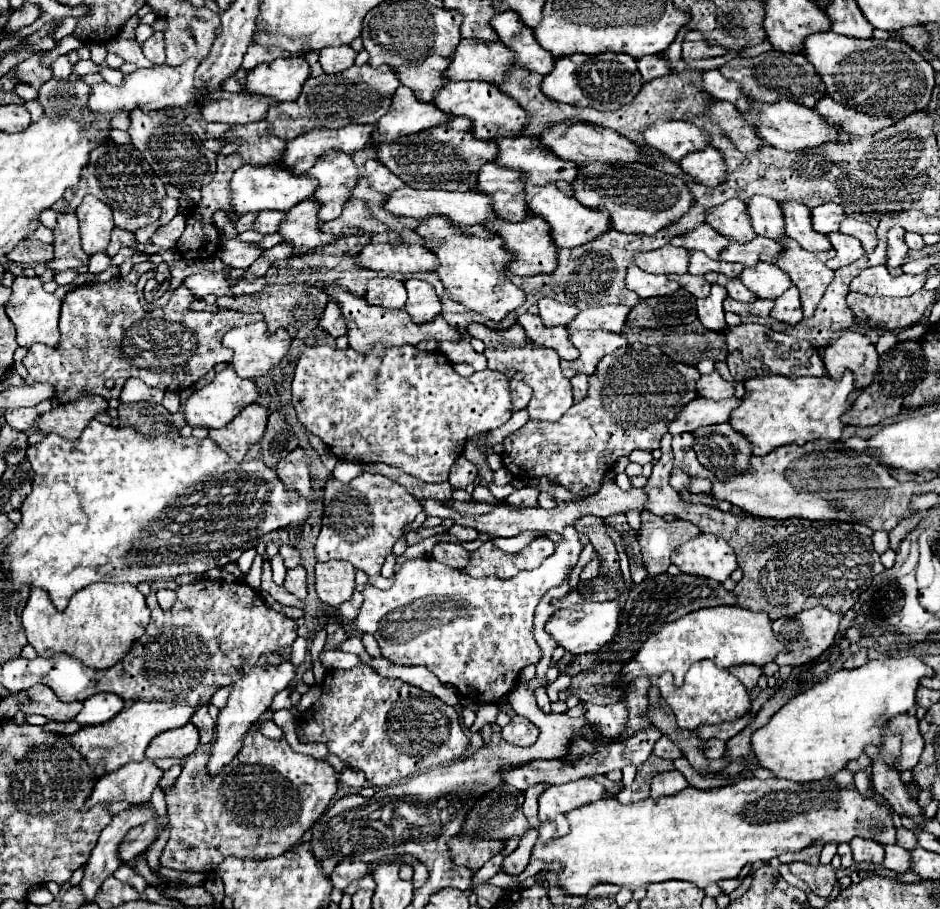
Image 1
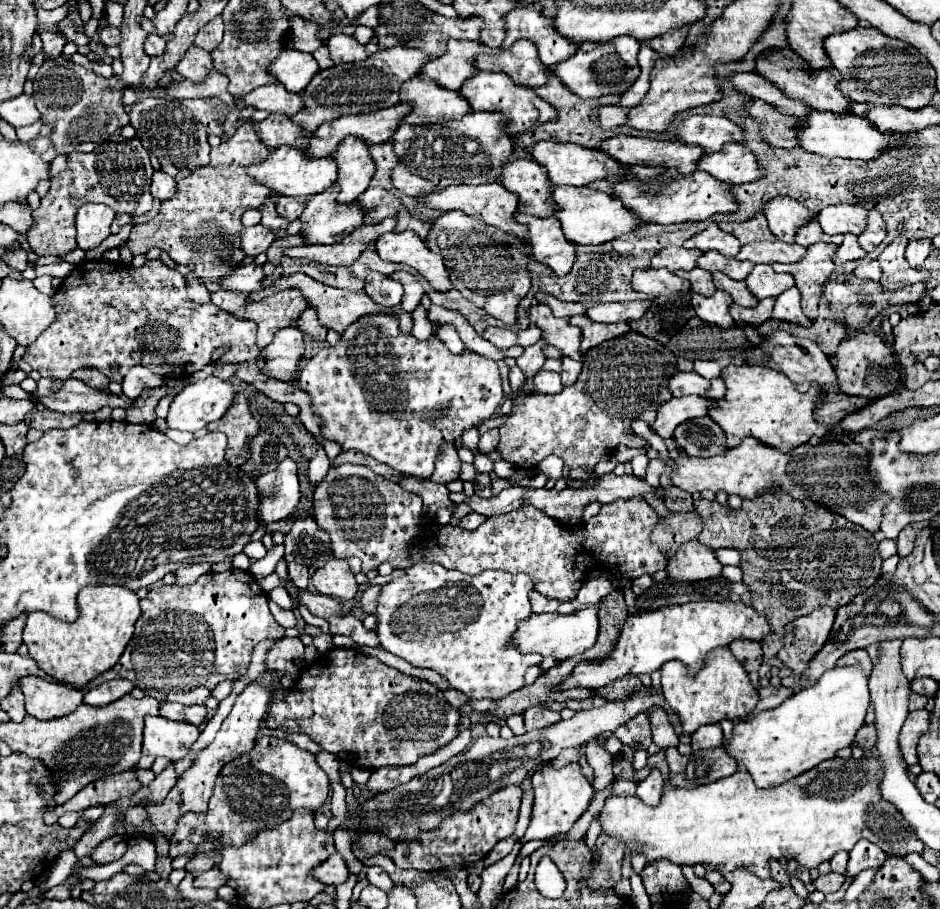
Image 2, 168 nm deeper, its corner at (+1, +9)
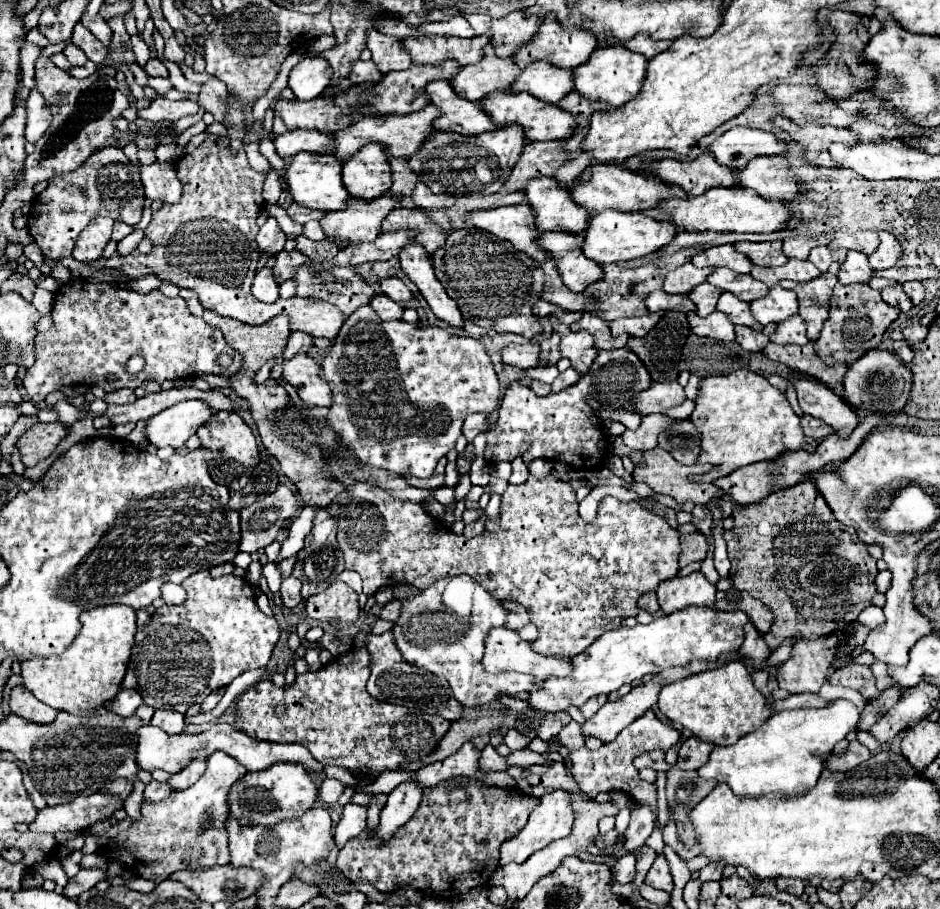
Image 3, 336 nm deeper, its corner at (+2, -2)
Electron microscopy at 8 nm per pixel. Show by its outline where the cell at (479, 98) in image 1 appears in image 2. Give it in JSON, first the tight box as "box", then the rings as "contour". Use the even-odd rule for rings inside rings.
{"box":[458,71,556,137],"contour":[[[478,71],[474,77],[466,79],[466,83],[462,85],[462,89],[458,89],[458,93],[470,103],[470,107],[474,111],[498,111],[504,117],[508,117],[508,121],[506,121],[506,133],[510,137],[526,133],[526,131],[532,129],[532,125],[538,127],[538,125],[542,125],[546,121],[552,121],[556,117],[556,111],[554,111],[554,107],[550,103],[542,101],[532,89],[516,85],[504,73]]]}

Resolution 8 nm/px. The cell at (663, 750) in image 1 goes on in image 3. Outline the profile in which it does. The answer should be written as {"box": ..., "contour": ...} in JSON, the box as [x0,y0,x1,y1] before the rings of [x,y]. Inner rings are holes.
{"box":[569,712,681,808],"contour":[[[645,712],[639,720],[631,722],[625,730],[619,732],[619,736],[613,742],[605,742],[599,750],[589,750],[589,748],[579,748],[579,750],[571,750],[569,758],[573,762],[573,774],[575,774],[575,782],[579,784],[579,788],[589,796],[595,798],[599,792],[625,792],[629,794],[633,800],[637,800],[639,804],[649,804],[649,808],[657,808],[657,789],[655,784],[651,784],[637,778],[637,768],[633,766],[633,760],[641,754],[641,752],[649,752],[649,750],[663,750],[667,752],[671,746],[675,746],[679,742],[681,734],[677,730],[673,730],[671,726],[665,726],[663,722],[657,720],[657,716],[651,712]]]}

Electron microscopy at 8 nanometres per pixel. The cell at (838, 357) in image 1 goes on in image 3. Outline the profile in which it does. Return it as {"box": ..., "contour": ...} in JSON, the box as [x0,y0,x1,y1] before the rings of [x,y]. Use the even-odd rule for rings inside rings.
{"box":[843,350,913,412],"contour":[[[871,350],[855,364],[849,366],[847,376],[843,380],[845,396],[853,408],[869,410],[869,412],[901,412],[911,396],[913,372],[899,360],[897,354]]]}

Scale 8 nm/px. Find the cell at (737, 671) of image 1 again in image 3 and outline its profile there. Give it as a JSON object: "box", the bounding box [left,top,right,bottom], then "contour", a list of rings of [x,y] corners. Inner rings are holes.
{"box":[739,622,771,666],"contour":[[[751,622],[745,624],[745,642],[743,642],[739,654],[751,658],[751,660],[753,660],[755,664],[759,664],[759,666],[765,664],[767,656],[771,654],[769,646],[767,646],[765,640],[763,640],[763,634],[759,634],[759,632],[753,628]]]}

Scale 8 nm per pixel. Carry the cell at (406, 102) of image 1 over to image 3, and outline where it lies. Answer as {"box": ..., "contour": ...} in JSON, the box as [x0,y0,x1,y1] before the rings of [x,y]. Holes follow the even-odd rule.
{"box":[425,80,501,136],"contour":[[[447,80],[431,82],[425,92],[431,102],[441,110],[441,118],[435,120],[437,130],[451,130],[463,136],[477,136],[501,128],[493,124],[493,120],[479,104],[457,96],[457,92],[453,92],[453,86]]]}

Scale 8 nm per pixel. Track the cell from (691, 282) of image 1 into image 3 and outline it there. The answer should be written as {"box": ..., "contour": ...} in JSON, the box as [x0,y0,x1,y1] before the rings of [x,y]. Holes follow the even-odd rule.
{"box":[689,282,725,318],"contour":[[[703,282],[703,284],[699,284],[699,286],[689,294],[689,300],[697,306],[697,314],[699,314],[701,318],[705,318],[705,316],[709,316],[709,314],[715,310],[717,300],[719,300],[719,296],[721,296],[723,292],[725,292],[723,288],[711,286],[709,282]]]}

